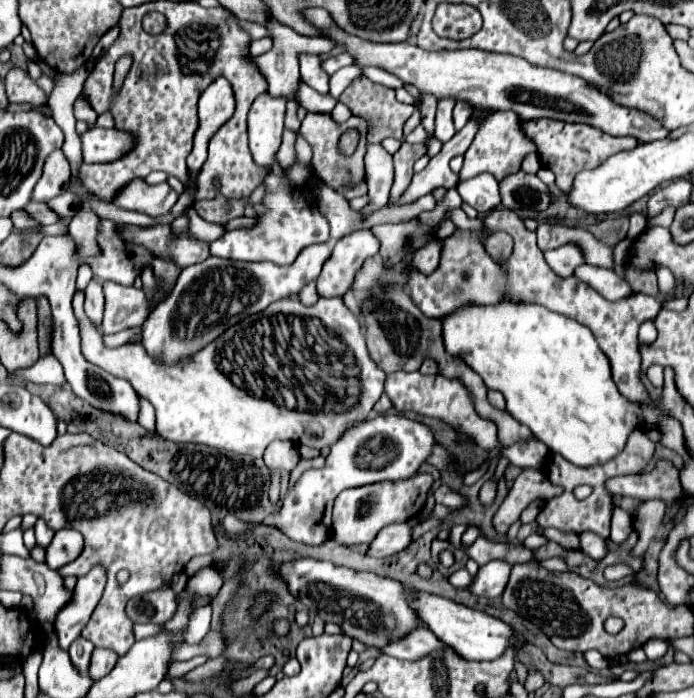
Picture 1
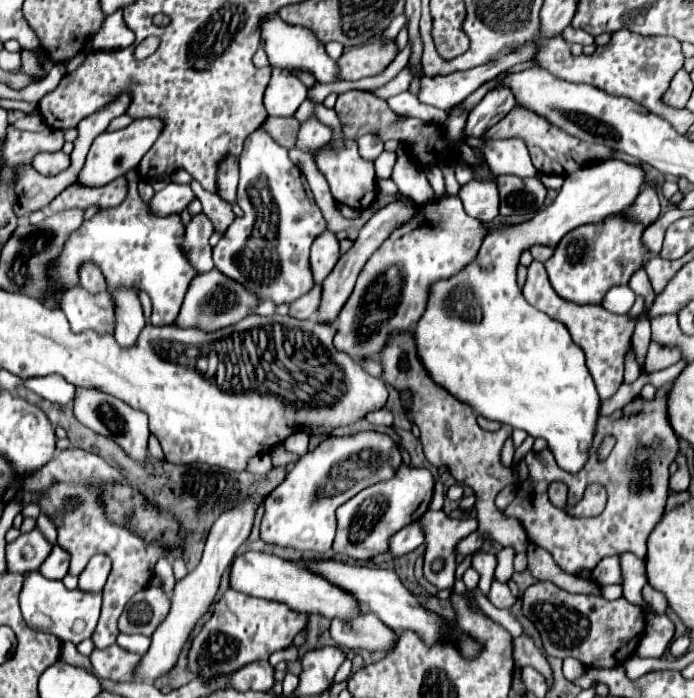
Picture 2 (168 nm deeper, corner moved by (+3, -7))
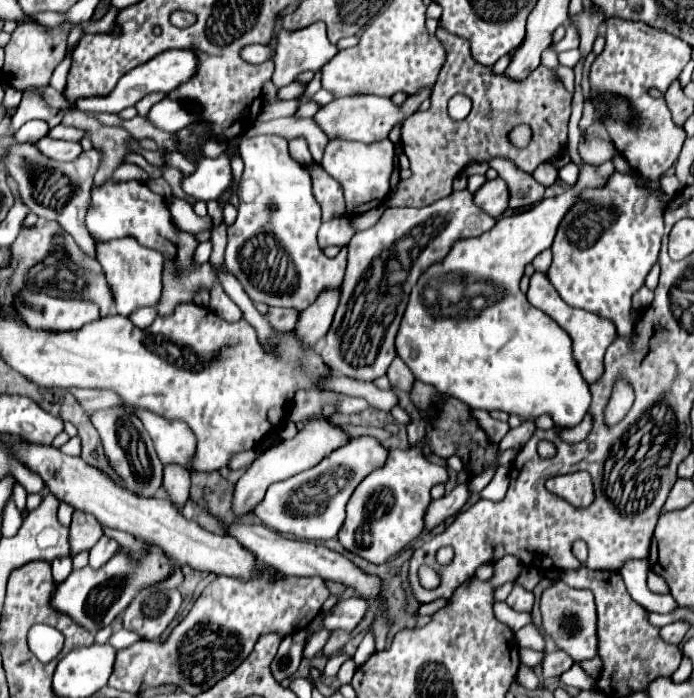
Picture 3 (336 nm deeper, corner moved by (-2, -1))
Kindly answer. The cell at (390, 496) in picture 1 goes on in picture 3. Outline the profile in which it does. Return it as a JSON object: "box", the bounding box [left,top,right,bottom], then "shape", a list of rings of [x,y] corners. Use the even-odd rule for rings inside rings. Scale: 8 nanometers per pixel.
{"box":[338,444,448,564],"shape":[[[414,444],[408,450],[398,450],[398,448],[390,450],[384,466],[374,470],[372,474],[368,474],[358,484],[354,494],[350,496],[348,506],[346,506],[346,522],[338,532],[340,544],[346,550],[358,554],[360,558],[364,558],[372,564],[384,564],[390,556],[398,554],[408,542],[412,542],[424,530],[424,514],[432,502],[430,490],[436,484],[446,484],[446,480],[448,480],[448,470],[444,466],[438,466],[438,464],[432,464],[430,460],[426,460],[426,456],[422,452],[422,444]]]}

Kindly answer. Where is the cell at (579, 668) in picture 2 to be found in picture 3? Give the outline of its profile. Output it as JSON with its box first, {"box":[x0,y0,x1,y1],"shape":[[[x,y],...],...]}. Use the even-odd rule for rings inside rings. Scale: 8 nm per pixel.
{"box":[542,650,574,678],"shape":[[[562,650],[546,652],[546,654],[544,654],[544,662],[542,662],[542,676],[544,676],[544,678],[560,676],[560,674],[566,672],[572,664],[574,664],[574,660],[572,660],[566,652],[562,652]]]}

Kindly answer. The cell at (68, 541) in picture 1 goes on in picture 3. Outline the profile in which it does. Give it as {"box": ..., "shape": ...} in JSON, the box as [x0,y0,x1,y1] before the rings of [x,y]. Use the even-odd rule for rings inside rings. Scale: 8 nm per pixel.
{"box":[52,558,72,582],"shape":[[[56,558],[52,562],[52,576],[56,582],[64,582],[72,572],[72,558]]]}

